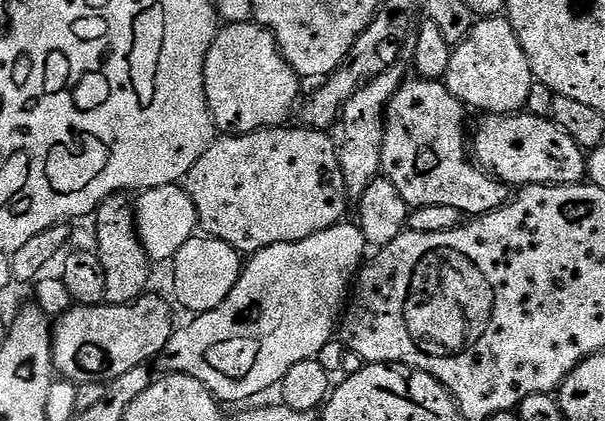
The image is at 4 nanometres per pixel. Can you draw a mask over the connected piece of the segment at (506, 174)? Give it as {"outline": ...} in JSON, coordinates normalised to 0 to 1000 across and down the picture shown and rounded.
{"outline":[[[860,264],[856,268],[807,268],[793,276],[793,280],[792,299],[785,306],[785,335],[782,325],[783,380],[788,385],[793,401],[800,406],[810,404],[833,439],[840,444],[863,444],[866,439],[955,439],[970,420],[970,378],[967,359],[954,340],[947,340],[947,330],[940,330],[940,321],[934,321],[934,311],[927,311],[927,302],[921,302],[916,287],[901,278],[889,278],[869,264]]]}

